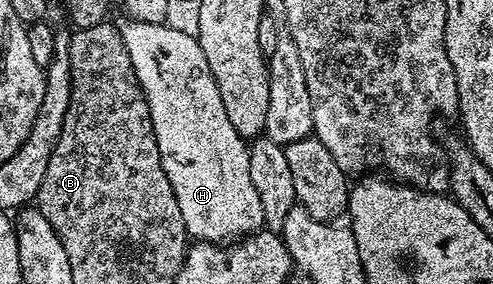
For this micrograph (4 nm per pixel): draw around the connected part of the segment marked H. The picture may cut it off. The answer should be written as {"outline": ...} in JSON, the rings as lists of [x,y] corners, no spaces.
{"outline":[[[127,19],[121,20],[118,28],[122,35],[122,43],[126,43],[126,51],[130,51],[130,63],[134,63],[134,75],[142,87],[142,91],[148,100],[150,107],[150,119],[154,127],[154,139],[158,143],[158,155],[162,159],[162,167],[166,171],[166,179],[170,179],[170,187],[174,187],[174,199],[178,199],[178,211],[182,211],[182,219],[188,228],[189,238],[197,242],[210,241],[213,243],[232,243],[237,239],[243,239],[265,228],[264,212],[262,211],[262,199],[258,191],[254,191],[254,182],[250,179],[250,155],[245,138],[234,131],[234,123],[226,116],[226,107],[222,104],[222,95],[218,95],[218,83],[214,83],[214,75],[210,71],[210,63],[206,63],[206,55],[202,55],[202,47],[199,40],[191,32],[184,29],[171,29],[171,24],[165,23],[138,23]]]}

